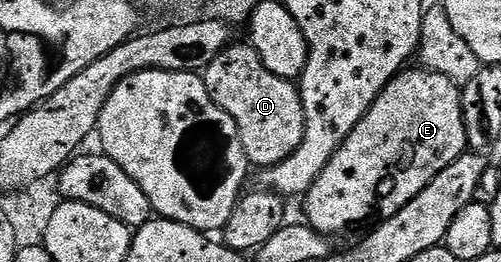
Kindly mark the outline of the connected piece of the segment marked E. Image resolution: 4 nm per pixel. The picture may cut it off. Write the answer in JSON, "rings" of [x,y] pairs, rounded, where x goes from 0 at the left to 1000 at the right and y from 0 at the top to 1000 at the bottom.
{"rings":[[[802,267],[762,340],[756,370],[749,370],[741,416],[717,462],[717,477],[701,492],[693,538],[685,538],[661,615],[653,615],[645,660],[637,660],[621,721],[609,733],[609,832],[615,863],[629,870],[639,897],[671,905],[719,851],[743,855],[747,840],[788,828],[788,813],[796,813],[812,767],[836,752],[836,737],[844,737],[844,721],[852,721],[852,706],[860,706],[860,691],[868,691],[868,676],[876,676],[876,660],[884,660],[900,615],[930,588],[920,332],[866,271],[816,267]]]}

